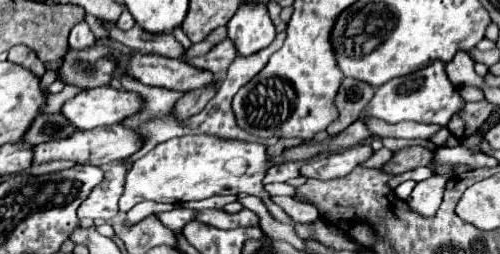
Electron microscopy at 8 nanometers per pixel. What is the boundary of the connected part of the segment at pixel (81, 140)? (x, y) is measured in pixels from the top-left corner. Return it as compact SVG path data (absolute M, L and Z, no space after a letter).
M110 125L110 127L96 127L90 131L76 131L68 139L56 139L48 143L40 143L34 147L34 163L48 163L48 161L72 161L76 165L106 165L112 161L122 161L136 153L142 147L142 137L124 125Z

